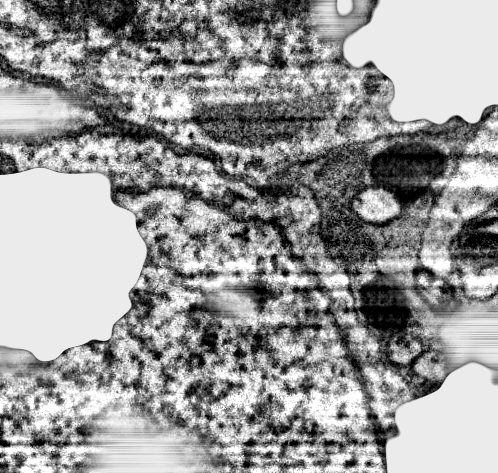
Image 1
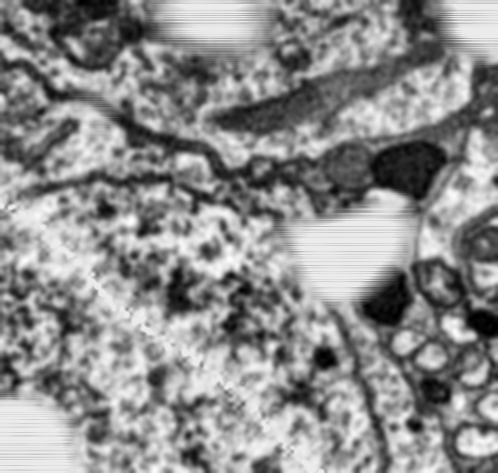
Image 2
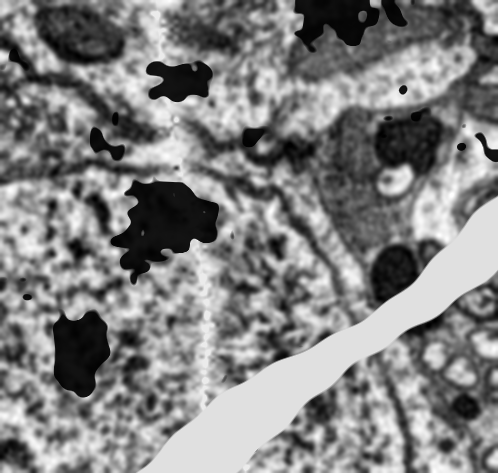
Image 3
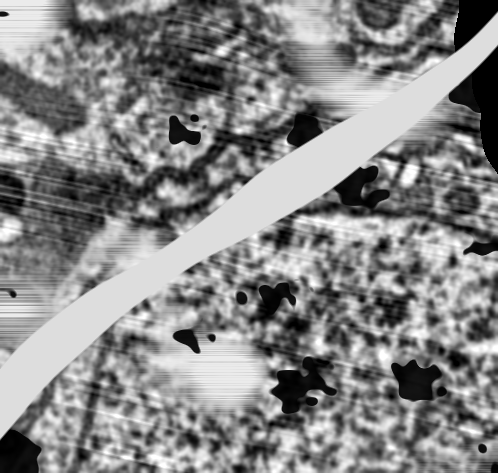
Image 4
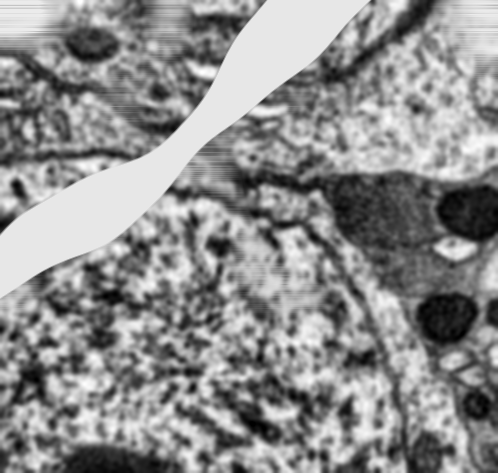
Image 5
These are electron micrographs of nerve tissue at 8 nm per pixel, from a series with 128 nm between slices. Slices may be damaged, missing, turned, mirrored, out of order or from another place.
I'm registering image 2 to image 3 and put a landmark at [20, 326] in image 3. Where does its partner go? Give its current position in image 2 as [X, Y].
[38, 336]

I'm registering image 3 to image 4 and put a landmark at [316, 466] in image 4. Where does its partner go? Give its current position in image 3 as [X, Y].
[134, 428]

